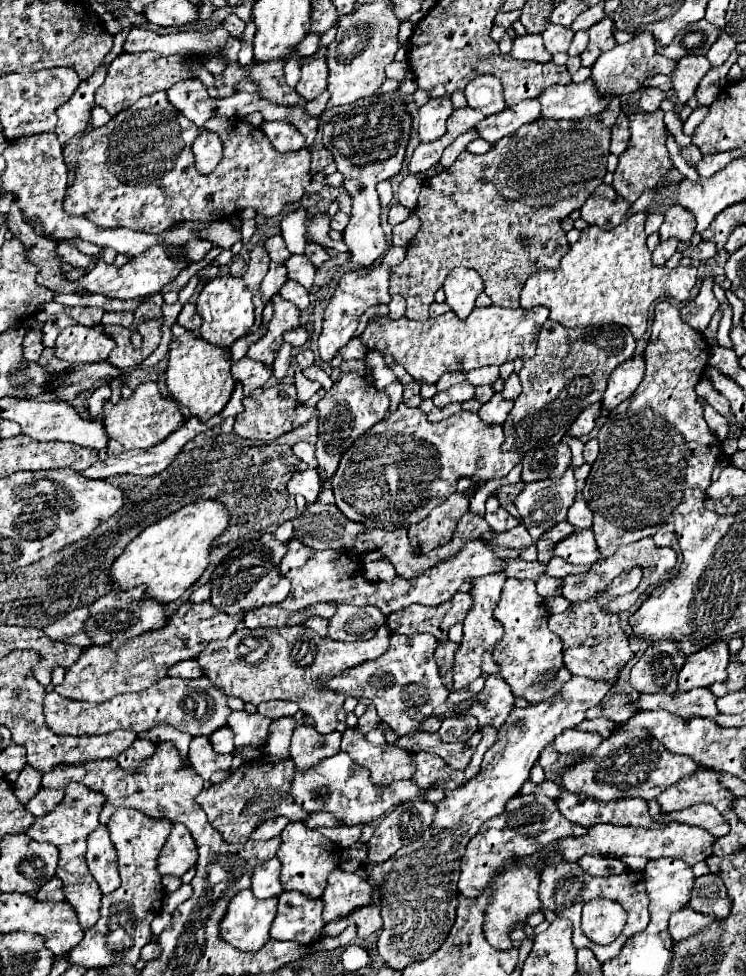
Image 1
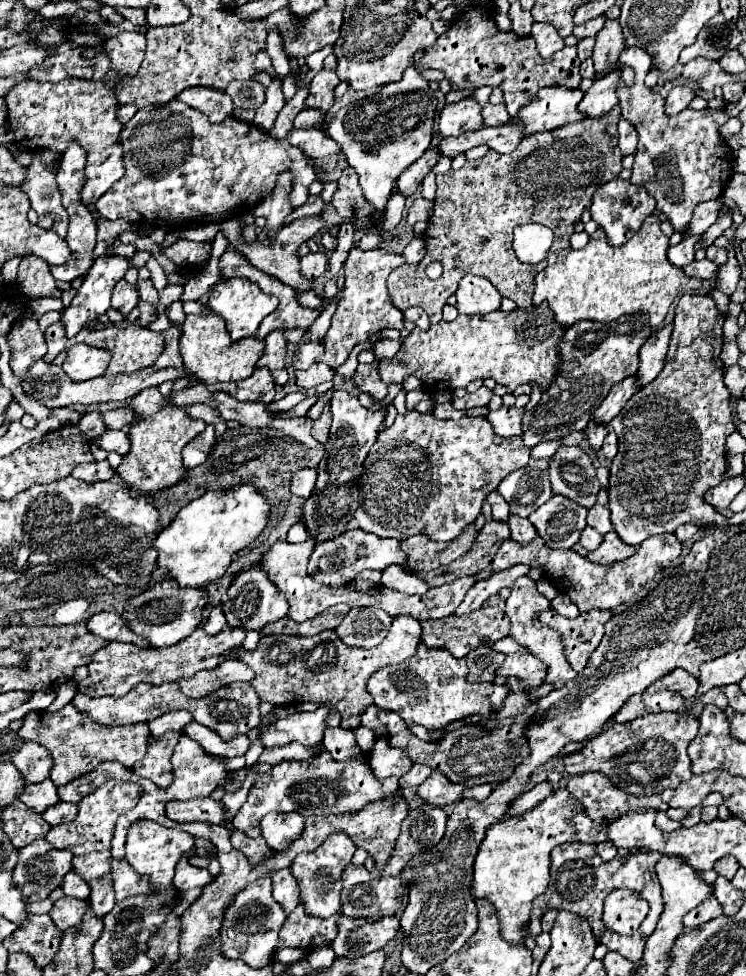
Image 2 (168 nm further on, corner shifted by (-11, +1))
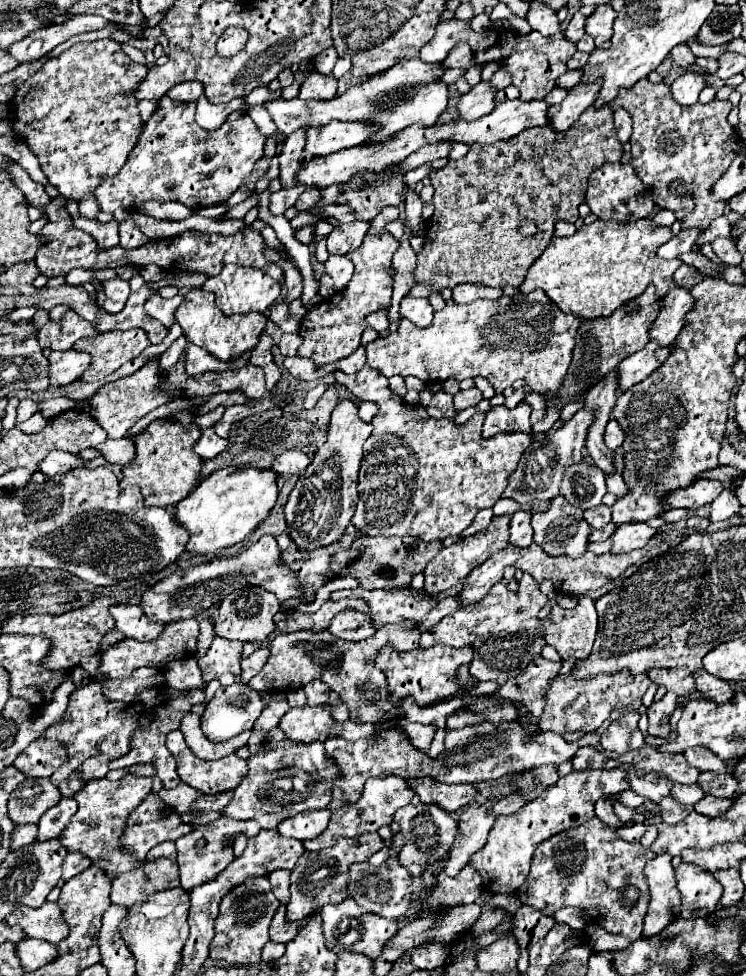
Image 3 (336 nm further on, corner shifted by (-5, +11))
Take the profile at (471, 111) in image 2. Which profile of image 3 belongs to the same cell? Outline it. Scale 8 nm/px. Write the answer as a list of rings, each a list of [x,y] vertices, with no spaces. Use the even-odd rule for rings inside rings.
[[[480,82],[476,84],[468,94],[460,96],[458,100],[458,114],[464,120],[476,120],[482,118],[486,114],[490,114],[490,110],[494,110],[496,102],[496,88],[490,82]]]

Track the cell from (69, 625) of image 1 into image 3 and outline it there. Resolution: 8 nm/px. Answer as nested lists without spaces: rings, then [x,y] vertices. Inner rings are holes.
[[[132,604],[112,606],[110,612],[116,620],[116,628],[120,632],[124,632],[128,638],[134,638],[140,642],[148,642],[148,640],[158,638],[158,634],[166,626],[164,622],[154,622],[154,620],[146,618],[144,610],[140,606],[132,606]]]

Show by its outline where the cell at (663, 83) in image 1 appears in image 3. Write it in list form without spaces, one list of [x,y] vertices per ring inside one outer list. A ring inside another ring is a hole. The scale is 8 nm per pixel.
[[[583,69],[569,70],[565,74],[561,75],[556,79],[555,85],[557,87],[562,87],[565,89],[571,88],[580,82],[583,74]]]

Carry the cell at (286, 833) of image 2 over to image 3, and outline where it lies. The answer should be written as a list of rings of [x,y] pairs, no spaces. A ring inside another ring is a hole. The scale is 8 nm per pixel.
[[[306,810],[300,812],[294,818],[284,820],[278,826],[278,832],[286,838],[296,838],[296,840],[310,840],[310,838],[318,838],[318,834],[322,834],[322,830],[326,830],[330,820],[330,810]]]

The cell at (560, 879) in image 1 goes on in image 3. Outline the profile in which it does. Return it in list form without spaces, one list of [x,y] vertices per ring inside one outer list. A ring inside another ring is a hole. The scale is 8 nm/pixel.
[[[594,816],[590,822],[574,830],[564,830],[562,834],[538,844],[534,850],[534,862],[530,862],[530,874],[516,892],[520,902],[542,914],[554,914],[564,906],[584,908],[594,922],[608,932],[622,934],[630,940],[642,938],[642,924],[650,900],[642,868],[646,860],[656,854],[642,850],[640,842],[624,842],[616,830],[618,828],[612,828]],[[618,878],[628,878],[628,884],[640,892],[634,906],[618,904]]]

